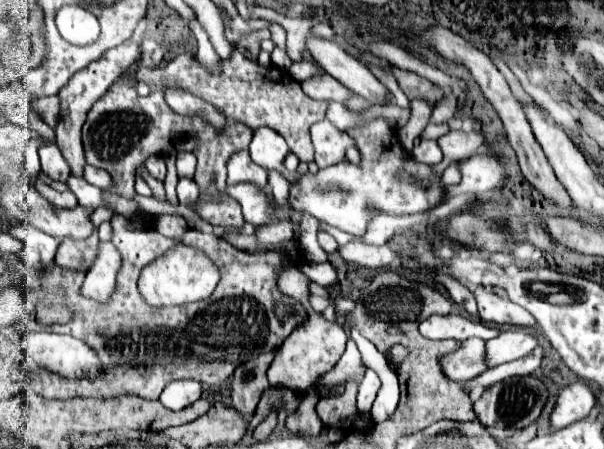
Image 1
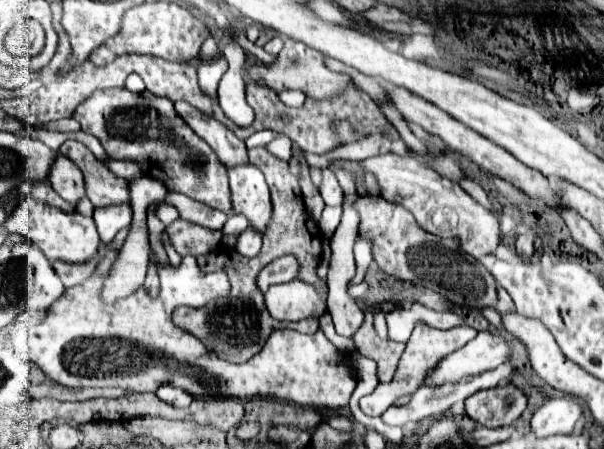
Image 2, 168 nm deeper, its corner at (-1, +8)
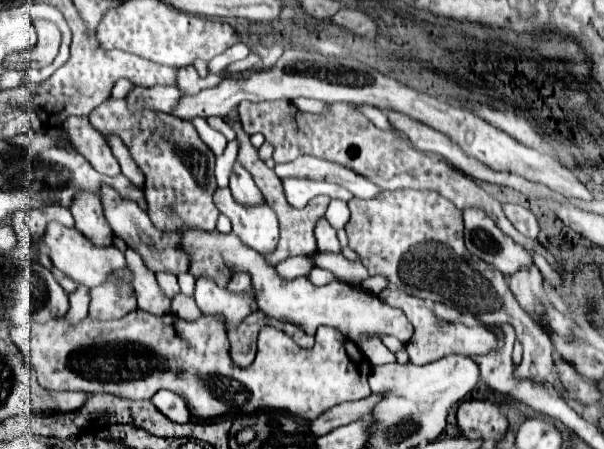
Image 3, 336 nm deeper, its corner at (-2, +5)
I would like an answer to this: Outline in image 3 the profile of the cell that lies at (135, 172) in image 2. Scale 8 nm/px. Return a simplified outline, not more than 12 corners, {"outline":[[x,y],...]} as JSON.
{"outline":[[68,116],[72,146],[100,172],[114,176],[120,164],[86,116]]}

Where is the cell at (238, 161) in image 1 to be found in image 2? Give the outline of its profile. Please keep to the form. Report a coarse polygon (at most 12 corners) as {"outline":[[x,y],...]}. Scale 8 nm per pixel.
{"outline":[[247,161],[227,175],[235,213],[265,231],[271,199],[261,169]]}

